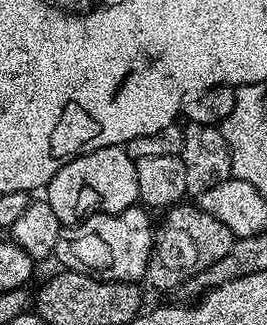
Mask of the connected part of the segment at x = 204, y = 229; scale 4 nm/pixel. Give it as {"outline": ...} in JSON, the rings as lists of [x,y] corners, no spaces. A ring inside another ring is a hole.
{"outline":[[[189,204],[173,206],[162,216],[165,218],[161,226],[160,223],[156,226],[144,280],[150,281],[157,289],[177,290],[184,281],[199,275],[199,271],[207,271],[211,263],[219,263],[219,259],[223,259],[223,255],[227,255],[233,246],[233,233],[218,217],[203,211],[196,204]]]}

